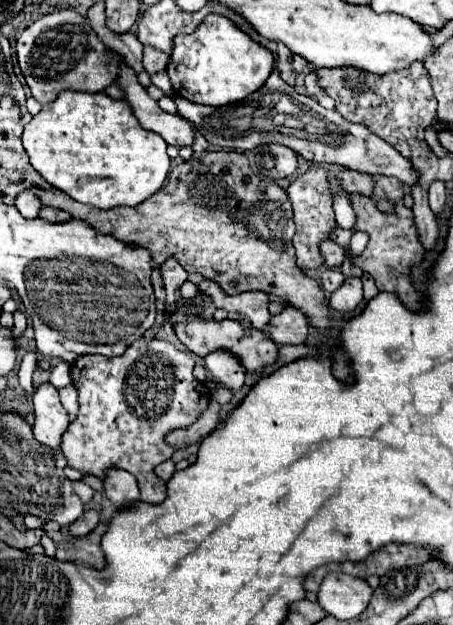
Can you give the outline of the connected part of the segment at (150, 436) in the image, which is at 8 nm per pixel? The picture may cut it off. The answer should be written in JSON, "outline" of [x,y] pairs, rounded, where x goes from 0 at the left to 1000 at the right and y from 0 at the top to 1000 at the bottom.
{"outline":[[[307,541],[272,570],[179,570],[157,586],[157,605],[174,624],[174,662],[139,694],[139,726],[157,749],[223,765],[241,749],[289,755],[311,784],[311,800],[355,806],[364,800],[364,771],[342,762],[342,746],[377,733],[386,717],[364,710],[364,698],[391,685],[417,685],[439,662],[461,650],[461,621],[426,602],[430,573],[422,563],[400,563],[382,550],[351,541]]]}

